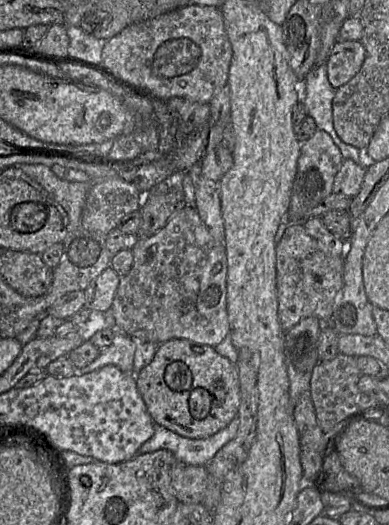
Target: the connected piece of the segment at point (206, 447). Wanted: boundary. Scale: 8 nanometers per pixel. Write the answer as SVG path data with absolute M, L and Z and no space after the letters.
M236 416L225 428L214 435L202 439L191 439L154 423L153 436L142 444L137 454L169 450L179 463L205 466L224 445L235 437L238 427L239 418Z

